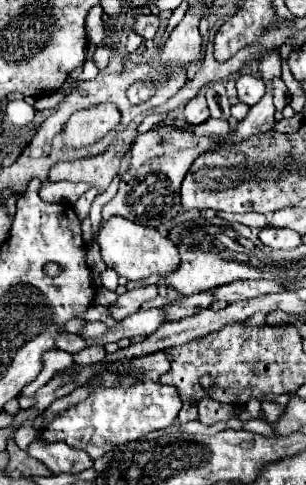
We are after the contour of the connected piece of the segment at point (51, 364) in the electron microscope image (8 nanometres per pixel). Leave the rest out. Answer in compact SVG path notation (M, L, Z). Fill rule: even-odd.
M51 350L51 354L47 354L47 358L43 358L43 370L39 374L39 378L31 384L27 384L19 396L33 396L41 386L45 386L59 370L69 368L73 363L72 354L62 350Z

